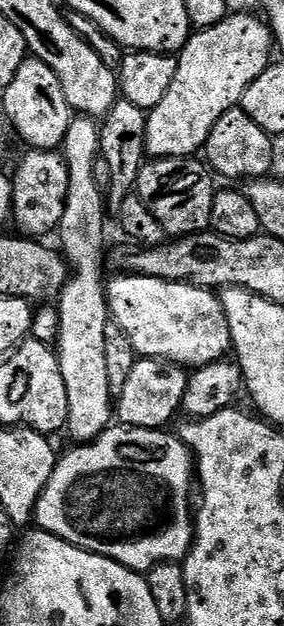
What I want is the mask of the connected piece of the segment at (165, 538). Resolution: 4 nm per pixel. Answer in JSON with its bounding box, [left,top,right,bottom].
[35,426,195,573]

